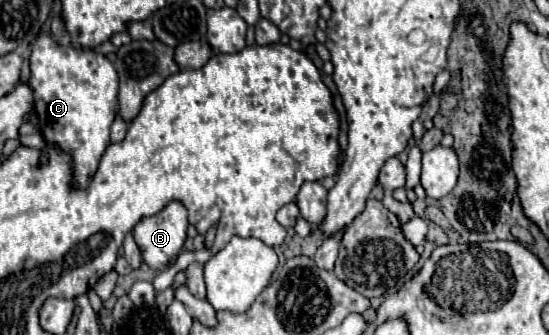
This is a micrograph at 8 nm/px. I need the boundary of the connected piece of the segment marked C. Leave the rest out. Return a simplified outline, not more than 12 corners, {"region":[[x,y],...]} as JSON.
{"region":[[41,35],[29,83],[43,139],[85,187],[119,109],[101,53]]}

